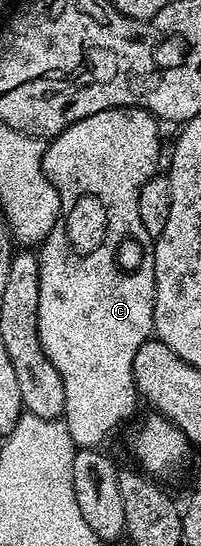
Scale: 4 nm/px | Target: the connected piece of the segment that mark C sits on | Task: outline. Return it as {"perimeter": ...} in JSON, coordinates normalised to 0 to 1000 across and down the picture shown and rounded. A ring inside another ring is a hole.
{"perimeter":[[[637,196],[627,200],[527,200],[483,211],[443,211],[383,225],[363,225],[323,240],[229,260],[214,277],[214,311],[254,332],[254,341],[294,353],[294,399],[244,423],[234,440],[209,443],[184,469],[194,474],[194,546],[184,548],[184,606],[204,621],[204,636],[284,672],[303,694],[323,701],[323,753],[313,764],[333,788],[378,819],[493,819],[512,806],[647,760],[682,736],[672,689],[662,687],[662,658],[682,643],[726,625],[756,623],[771,599],[771,452],[761,436],[721,414],[701,410],[701,394],[682,386],[682,364],[701,357],[701,342],[741,326],[776,322],[791,302],[791,234],[796,223],[726,200]]]}

